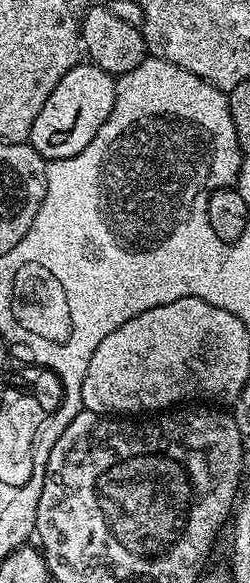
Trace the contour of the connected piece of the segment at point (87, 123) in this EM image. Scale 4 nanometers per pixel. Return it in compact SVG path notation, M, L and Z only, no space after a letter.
M79 64L55 84L55 92L47 96L47 104L35 116L35 124L31 124L29 145L46 160L54 162L75 156L95 140L95 132L103 128L107 116L111 116L111 108L115 104L117 83L114 75L103 72L103 68L92 64Z

